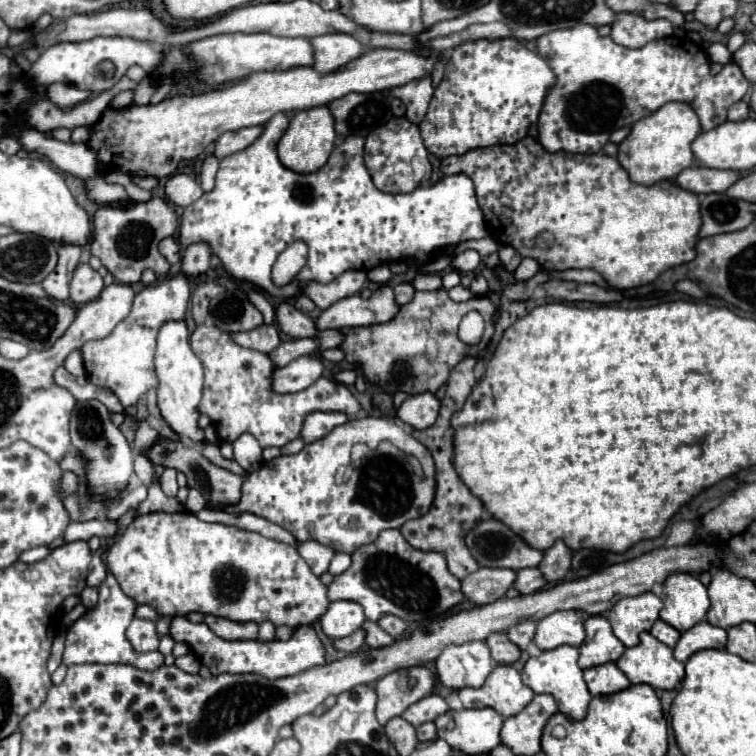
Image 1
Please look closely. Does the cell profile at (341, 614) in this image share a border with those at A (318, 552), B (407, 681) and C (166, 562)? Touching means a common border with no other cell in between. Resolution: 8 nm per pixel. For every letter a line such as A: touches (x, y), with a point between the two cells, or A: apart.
A: apart
B: apart
C: touches (323, 613)

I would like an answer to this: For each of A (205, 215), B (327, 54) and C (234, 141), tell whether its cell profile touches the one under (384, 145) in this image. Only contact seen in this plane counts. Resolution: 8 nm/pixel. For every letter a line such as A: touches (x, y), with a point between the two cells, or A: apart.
A: touches (375, 185)
B: apart
C: apart

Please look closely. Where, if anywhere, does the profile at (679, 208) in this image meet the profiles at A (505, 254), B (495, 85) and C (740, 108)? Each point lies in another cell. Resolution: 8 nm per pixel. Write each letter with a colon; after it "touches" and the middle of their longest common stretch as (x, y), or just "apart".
A: touches (513, 247)
B: touches (483, 147)
C: apart

